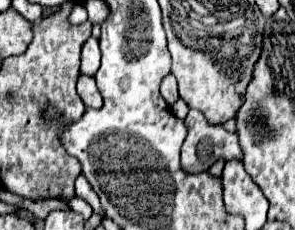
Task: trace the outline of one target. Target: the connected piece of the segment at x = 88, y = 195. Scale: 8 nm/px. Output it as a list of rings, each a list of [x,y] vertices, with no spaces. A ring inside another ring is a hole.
[[[80,175],[78,179],[76,179],[76,195],[78,197],[82,197],[84,201],[88,201],[90,205],[92,205],[92,209],[94,209],[94,213],[98,213],[102,207],[100,207],[100,201],[98,201],[98,195],[94,193],[94,189],[90,187],[90,183],[86,181],[86,177],[84,175]]]

